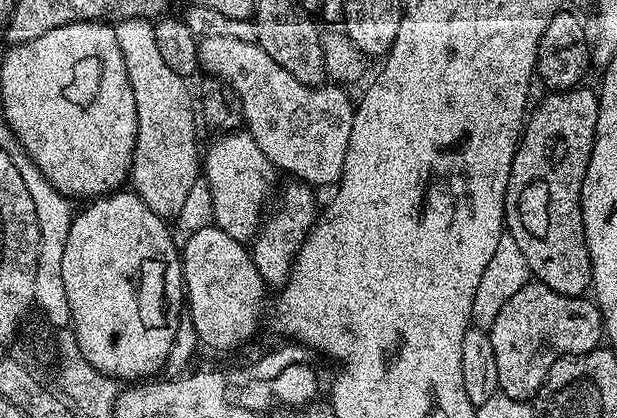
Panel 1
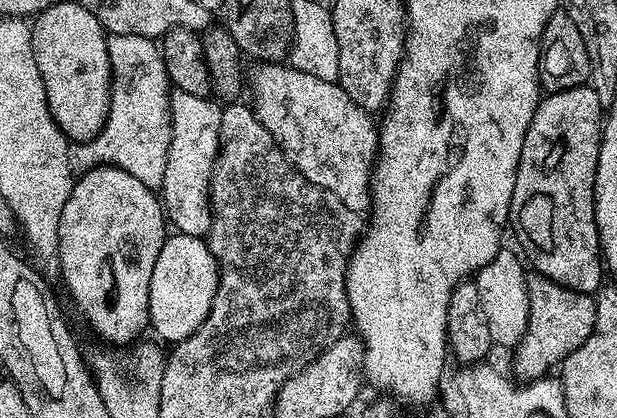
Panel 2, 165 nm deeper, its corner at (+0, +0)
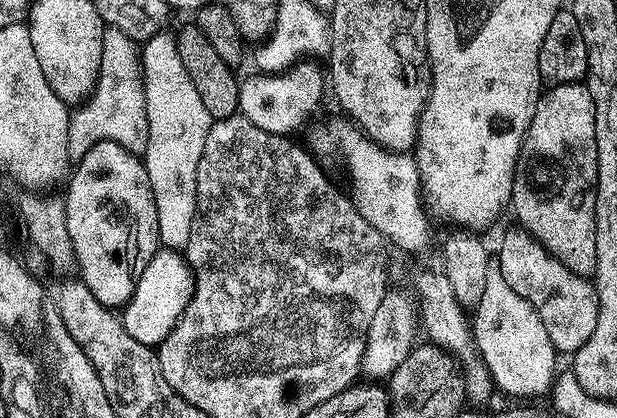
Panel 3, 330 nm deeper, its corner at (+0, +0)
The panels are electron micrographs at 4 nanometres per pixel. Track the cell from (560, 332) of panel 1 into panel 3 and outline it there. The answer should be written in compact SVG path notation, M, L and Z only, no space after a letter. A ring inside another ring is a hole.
M513 226L500 240L500 257L498 263L502 270L502 278L514 294L526 298L534 306L538 318L542 318L542 326L546 326L546 334L550 334L550 342L554 342L557 353L574 354L594 334L594 326L598 323L598 294L596 285L587 276L579 276L570 270L554 253L546 248L538 238L529 234L519 226Z

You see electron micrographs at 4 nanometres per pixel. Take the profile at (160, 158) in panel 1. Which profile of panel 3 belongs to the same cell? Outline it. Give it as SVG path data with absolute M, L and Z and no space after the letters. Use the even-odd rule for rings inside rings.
M105 27L102 34L102 66L98 70L98 82L91 96L68 118L66 150L69 161L79 162L86 158L88 151L103 140L118 142L118 146L137 154L143 154L148 141L146 94L138 44L122 34L122 30L110 27Z

